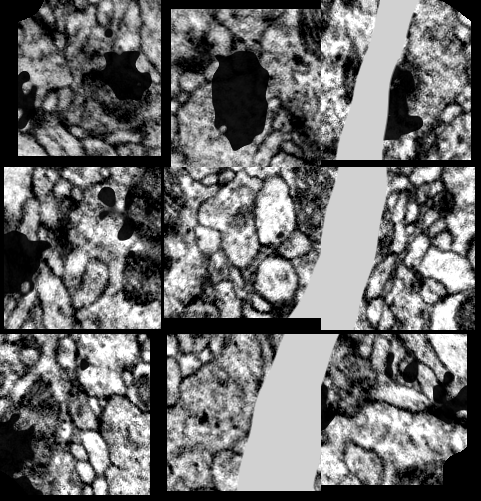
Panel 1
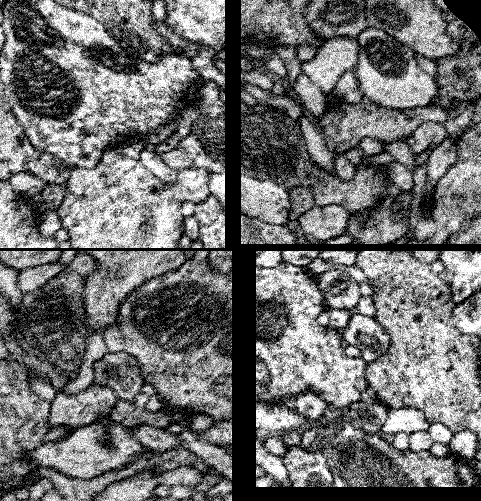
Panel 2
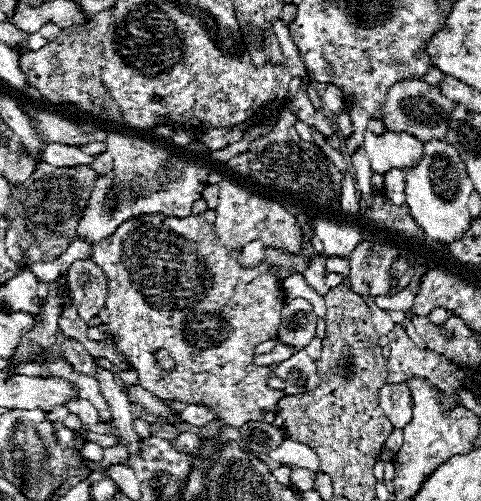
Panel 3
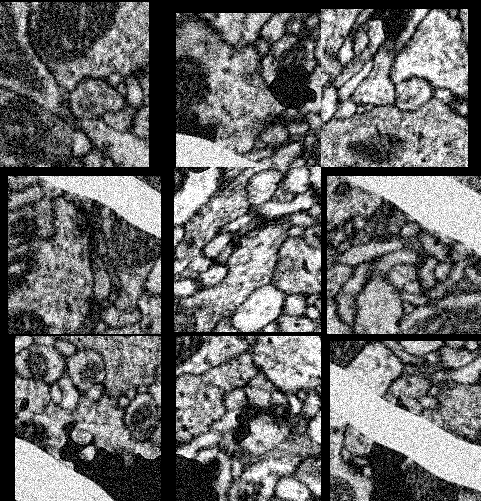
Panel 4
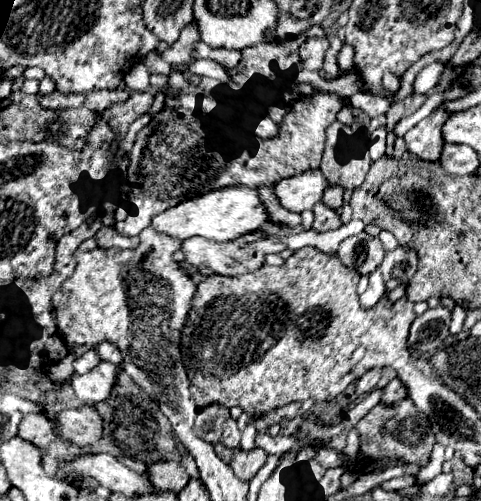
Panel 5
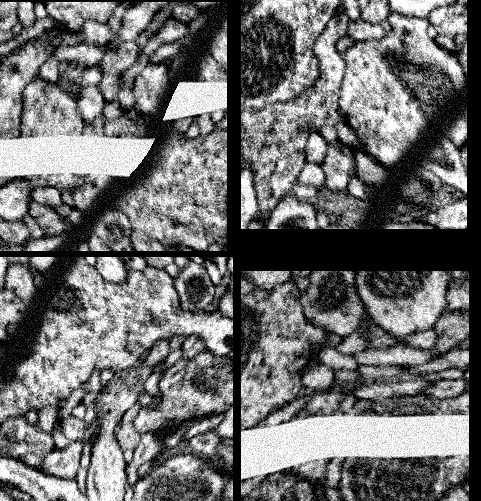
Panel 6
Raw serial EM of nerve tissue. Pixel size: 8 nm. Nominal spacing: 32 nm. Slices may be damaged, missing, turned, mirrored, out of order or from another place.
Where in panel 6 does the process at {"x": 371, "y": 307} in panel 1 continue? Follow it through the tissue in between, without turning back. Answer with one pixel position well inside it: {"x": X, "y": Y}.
{"x": 444, "y": 389}

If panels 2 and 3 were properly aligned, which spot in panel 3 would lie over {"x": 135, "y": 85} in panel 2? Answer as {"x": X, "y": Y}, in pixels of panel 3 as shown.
{"x": 230, "y": 77}

